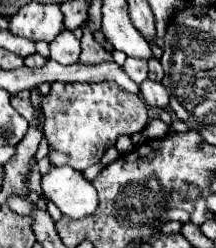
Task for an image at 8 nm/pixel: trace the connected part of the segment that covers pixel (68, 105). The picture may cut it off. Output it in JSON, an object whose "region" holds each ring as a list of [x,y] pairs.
{"region":[[[115,82],[100,83],[53,83],[51,91],[43,97],[43,133],[49,143],[49,163],[59,167],[59,165],[69,165],[75,171],[85,171],[89,165],[99,163],[103,153],[115,145],[119,135],[133,135],[145,129],[147,125],[147,107],[139,94],[129,93]]]}

